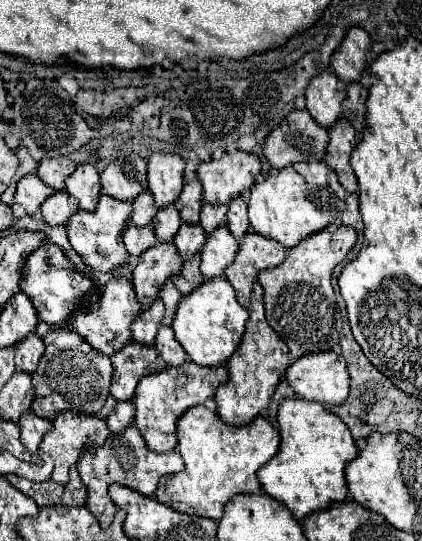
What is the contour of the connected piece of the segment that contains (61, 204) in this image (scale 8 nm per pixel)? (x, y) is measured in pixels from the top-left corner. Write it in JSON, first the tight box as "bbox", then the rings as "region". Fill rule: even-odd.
{"bbox":[41,193,79,225],"region":[[[53,193],[43,205],[41,205],[41,215],[49,225],[67,225],[69,217],[79,211],[77,201],[67,193]]]}

